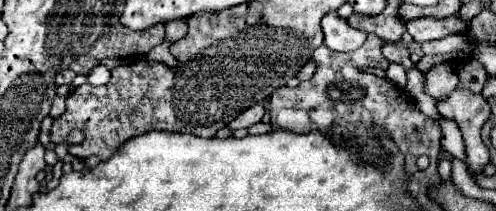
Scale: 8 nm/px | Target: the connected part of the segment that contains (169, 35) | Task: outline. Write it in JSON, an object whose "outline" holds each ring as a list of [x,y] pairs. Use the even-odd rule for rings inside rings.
{"outline":[[[180,18],[180,20],[176,20],[176,22],[168,22],[168,24],[166,24],[166,40],[176,42],[176,40],[180,40],[180,38],[186,34],[186,30],[188,30],[186,18]]]}

